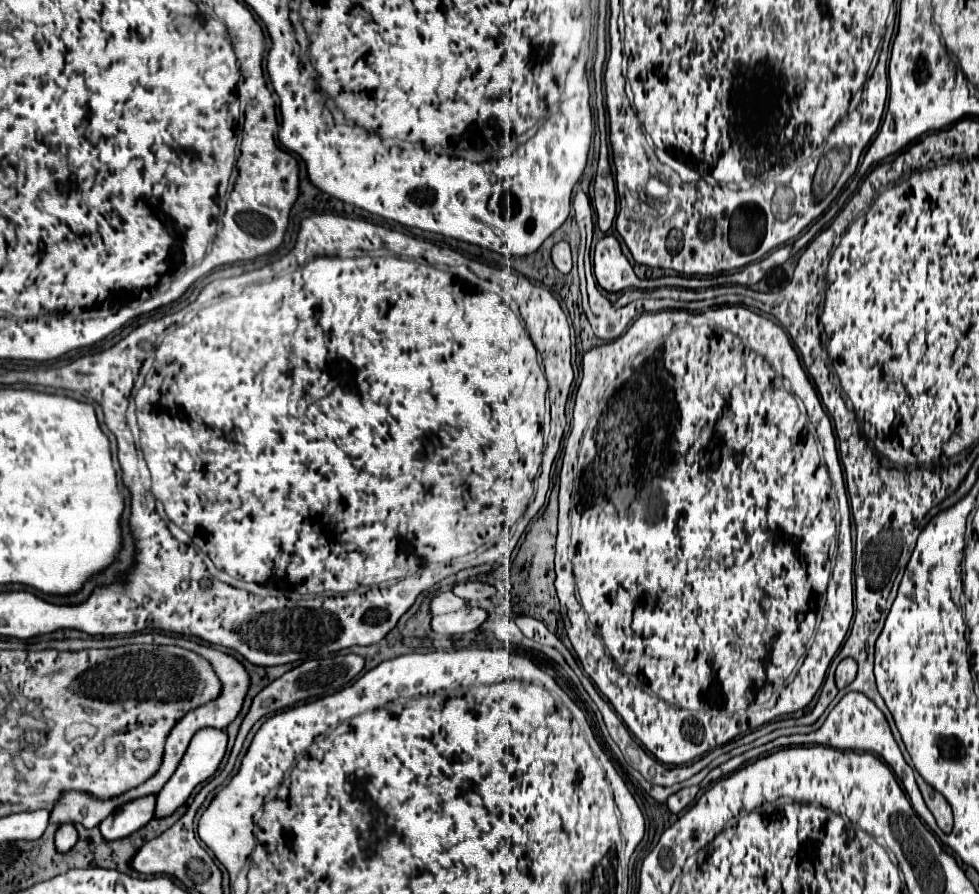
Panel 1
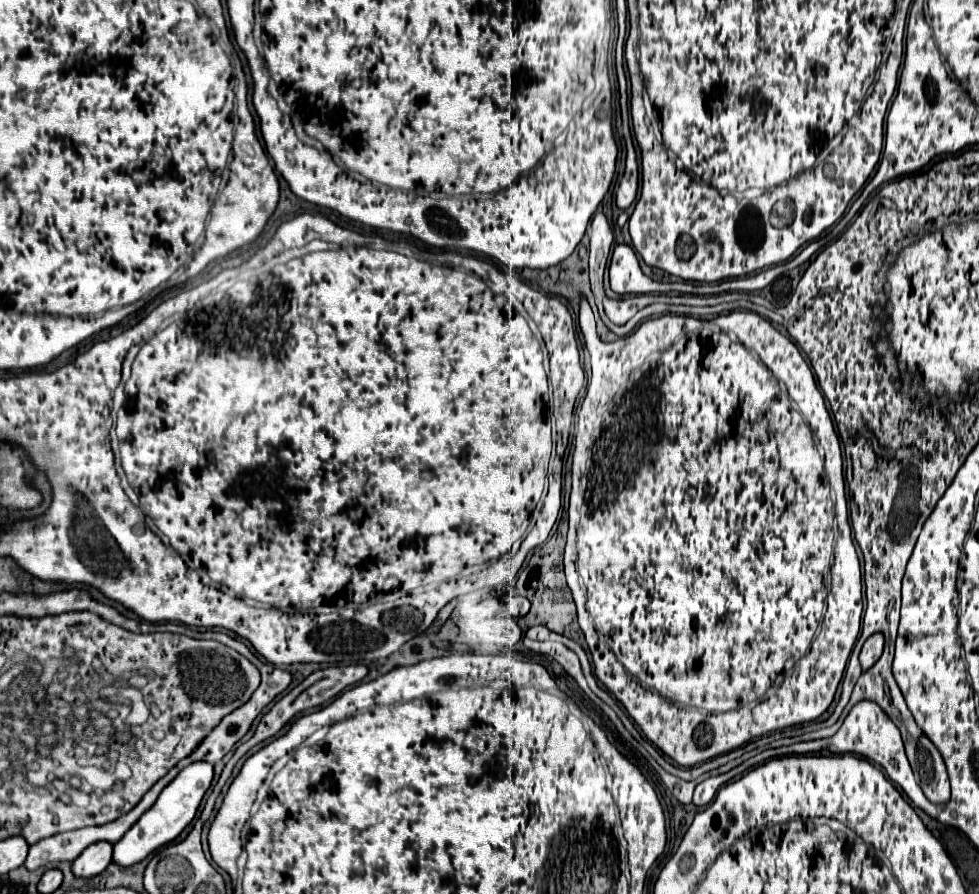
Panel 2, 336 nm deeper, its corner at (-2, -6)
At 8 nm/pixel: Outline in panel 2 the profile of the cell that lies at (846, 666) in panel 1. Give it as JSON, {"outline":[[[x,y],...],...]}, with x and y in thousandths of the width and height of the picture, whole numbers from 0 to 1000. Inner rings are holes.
{"outline":[[[891,709],[883,723],[880,723],[880,729],[878,729],[878,743],[880,743],[880,749],[885,752],[901,732],[901,725],[903,725],[903,711],[901,709]]]}

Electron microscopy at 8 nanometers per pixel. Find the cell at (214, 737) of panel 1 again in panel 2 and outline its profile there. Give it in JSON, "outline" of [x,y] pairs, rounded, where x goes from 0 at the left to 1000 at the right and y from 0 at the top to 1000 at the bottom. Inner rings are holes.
{"outline":[[[198,852],[194,857],[190,857],[161,890],[159,899],[145,911],[145,915],[121,940],[121,944],[116,944],[116,964],[123,969],[135,969],[139,964],[145,964],[151,955],[155,955],[157,951],[161,951],[163,946],[180,940],[186,928],[198,917],[200,906],[210,888],[210,884],[215,881],[217,875],[217,855],[212,852]]]}

